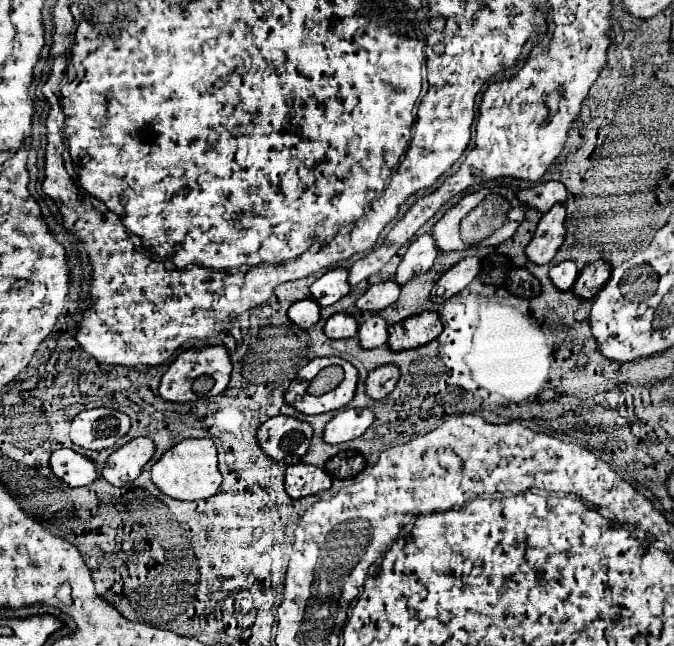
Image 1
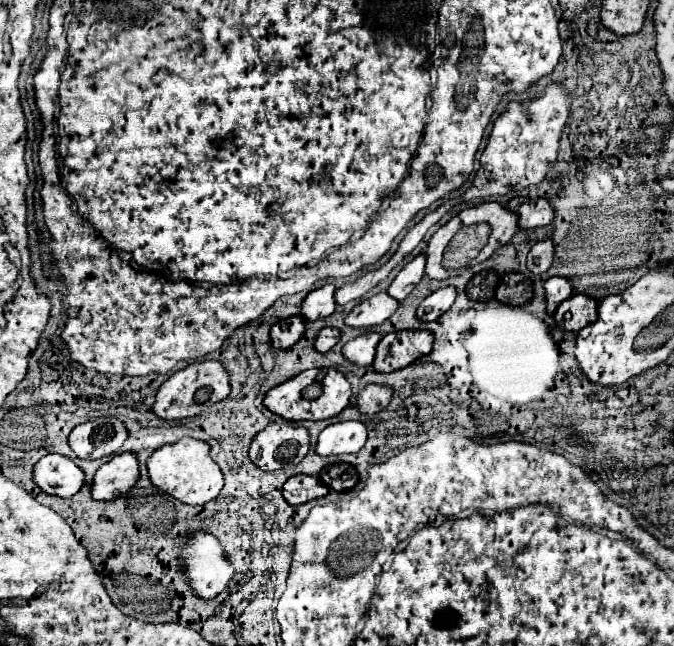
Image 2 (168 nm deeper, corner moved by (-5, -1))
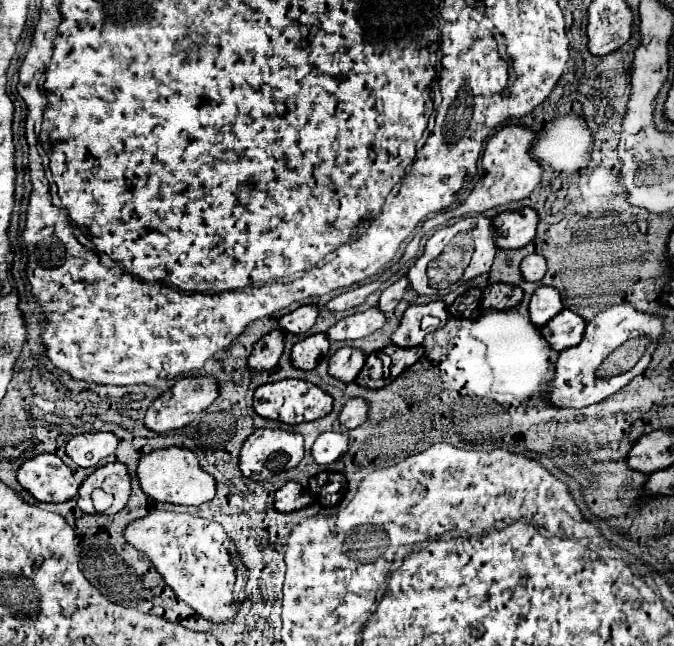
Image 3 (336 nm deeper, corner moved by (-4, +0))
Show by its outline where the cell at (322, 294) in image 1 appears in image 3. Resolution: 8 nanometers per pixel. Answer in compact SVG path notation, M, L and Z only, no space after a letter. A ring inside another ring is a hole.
M300 305L292 313L280 317L280 329L288 333L306 333L318 319L318 305Z

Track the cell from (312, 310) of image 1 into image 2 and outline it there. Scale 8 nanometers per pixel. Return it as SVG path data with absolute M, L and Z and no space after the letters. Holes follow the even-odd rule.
M289 316L285 320L279 320L271 328L271 348L273 350L285 350L293 346L305 332L305 322L301 316Z

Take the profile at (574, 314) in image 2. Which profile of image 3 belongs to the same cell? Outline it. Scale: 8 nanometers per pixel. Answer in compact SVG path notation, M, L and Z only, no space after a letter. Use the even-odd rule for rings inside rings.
M562 309L552 321L548 321L542 327L542 333L546 341L552 345L552 349L564 351L582 341L584 329L586 329L586 321L580 315L572 313L570 309Z

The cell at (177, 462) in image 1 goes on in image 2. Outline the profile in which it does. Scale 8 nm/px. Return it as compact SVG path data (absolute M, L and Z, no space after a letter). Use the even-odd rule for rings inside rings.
M185 436L175 444L159 446L147 458L147 472L149 472L149 480L153 482L153 486L173 496L175 500L183 504L191 504L191 506L207 504L215 500L223 488L223 474L219 466L209 458L209 444L195 440L191 436Z

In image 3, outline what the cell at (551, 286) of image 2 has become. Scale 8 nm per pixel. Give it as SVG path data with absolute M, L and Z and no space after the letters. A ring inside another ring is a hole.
M540 285L530 301L530 319L534 325L542 327L546 325L554 315L558 315L564 309L560 293L554 287Z

